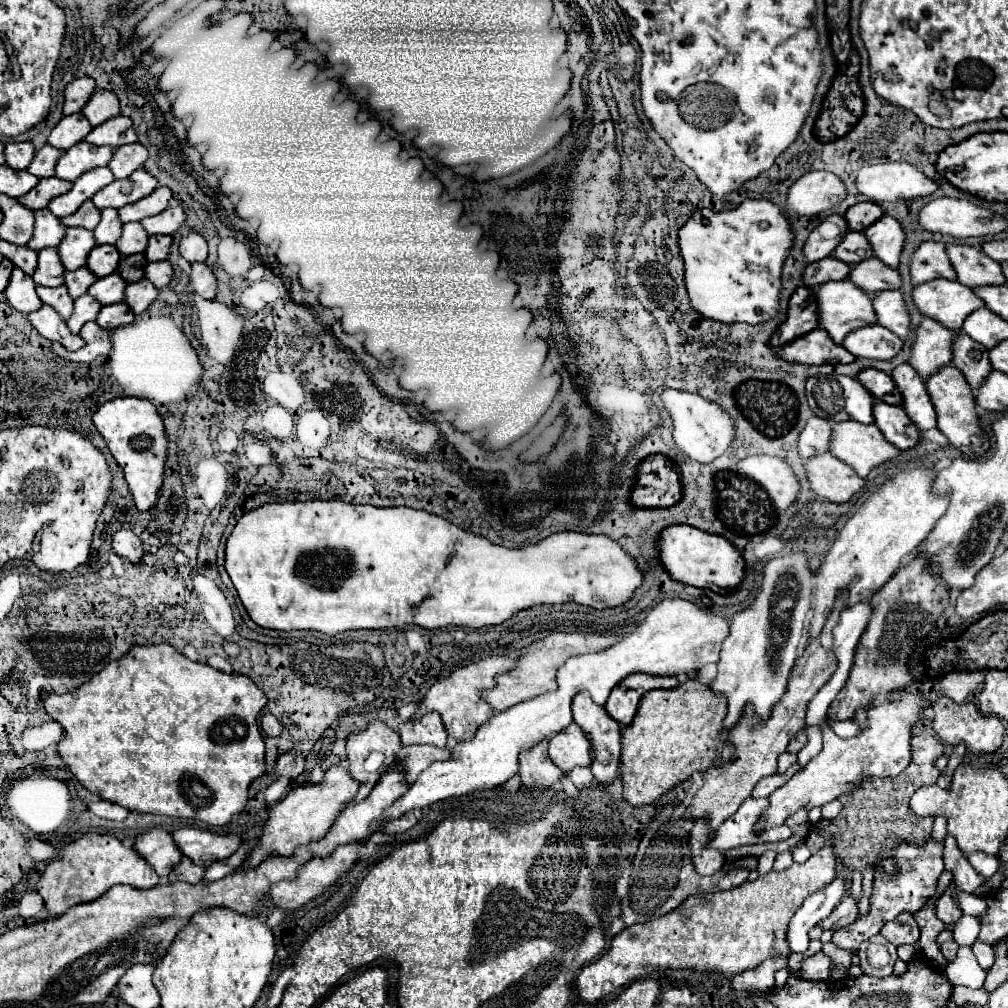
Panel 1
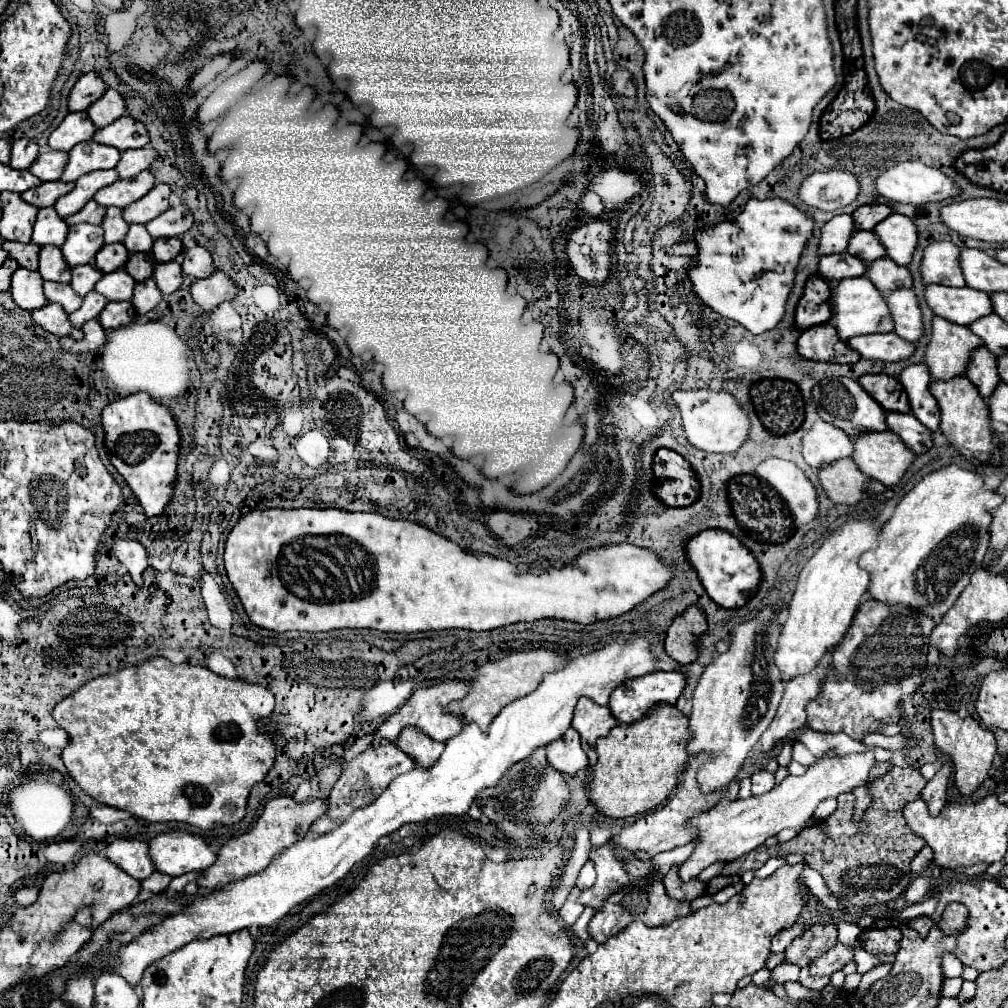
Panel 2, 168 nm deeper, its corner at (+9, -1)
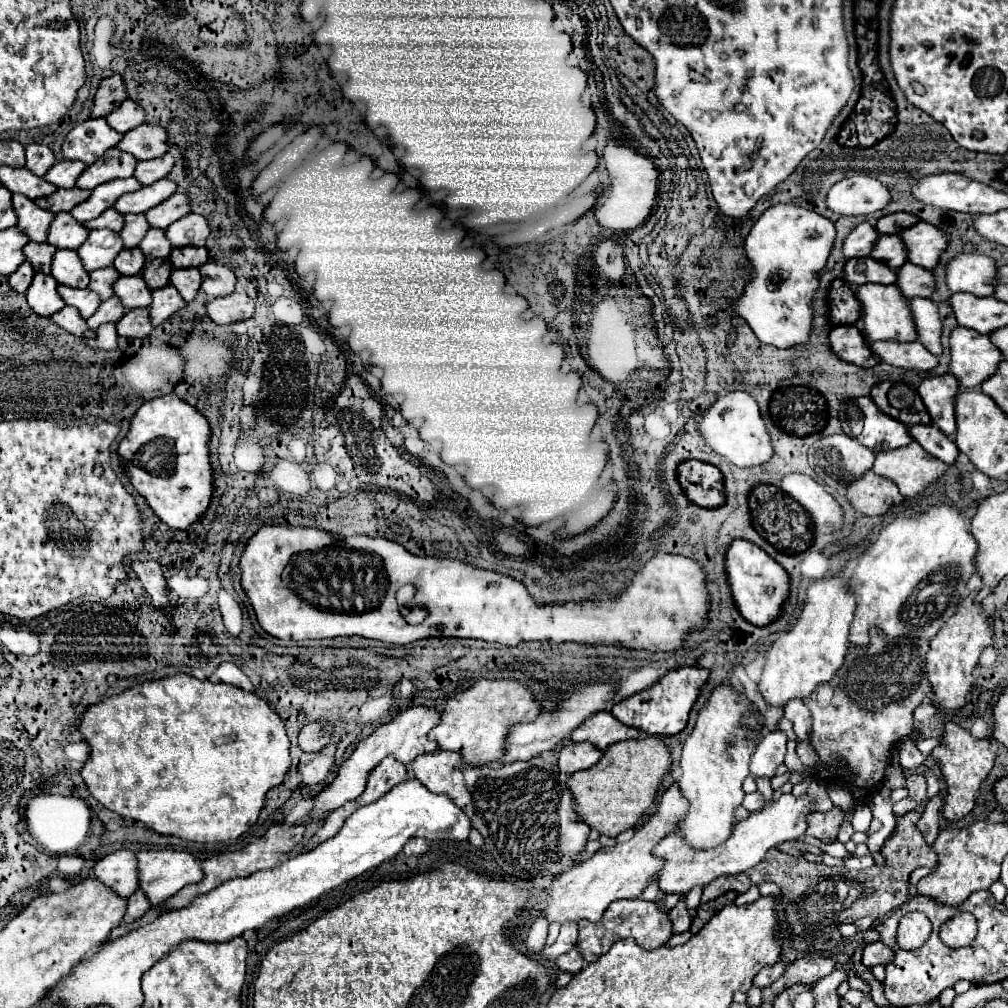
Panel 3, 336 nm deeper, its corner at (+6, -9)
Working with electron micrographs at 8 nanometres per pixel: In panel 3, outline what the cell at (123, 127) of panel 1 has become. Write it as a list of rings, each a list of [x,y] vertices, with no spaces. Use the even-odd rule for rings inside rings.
[[[142,123],[136,129],[132,129],[130,133],[124,133],[116,147],[120,151],[134,155],[138,161],[156,159],[156,157],[162,157],[168,149],[166,131],[158,125]]]

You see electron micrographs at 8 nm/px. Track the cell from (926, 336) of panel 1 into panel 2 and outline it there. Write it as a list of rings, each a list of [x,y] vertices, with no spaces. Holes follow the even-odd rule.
[[[935,317],[933,339],[927,345],[925,363],[929,365],[933,379],[953,379],[965,373],[971,353],[981,345],[983,343],[971,333],[971,329]]]

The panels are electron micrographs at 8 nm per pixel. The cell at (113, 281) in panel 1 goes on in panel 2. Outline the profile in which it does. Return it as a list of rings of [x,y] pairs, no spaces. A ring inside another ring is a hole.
[[[117,269],[113,273],[105,273],[95,285],[95,291],[103,293],[109,301],[131,301],[133,287],[135,279],[125,269]]]

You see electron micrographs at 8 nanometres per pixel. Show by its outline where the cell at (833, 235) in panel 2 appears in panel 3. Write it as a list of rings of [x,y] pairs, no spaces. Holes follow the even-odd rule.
[[[860,223],[846,235],[842,253],[846,259],[868,257],[876,239],[878,239],[878,231],[870,223]]]

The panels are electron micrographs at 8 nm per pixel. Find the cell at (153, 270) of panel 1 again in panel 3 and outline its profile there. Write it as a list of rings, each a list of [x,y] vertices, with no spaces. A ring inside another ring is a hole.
[[[196,267],[174,269],[170,275],[170,285],[174,285],[184,301],[192,301],[200,289],[200,273]]]

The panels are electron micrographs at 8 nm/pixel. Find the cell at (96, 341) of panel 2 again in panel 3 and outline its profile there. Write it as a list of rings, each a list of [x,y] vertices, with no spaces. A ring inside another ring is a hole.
[[[106,323],[106,325],[100,325],[98,331],[96,331],[96,339],[88,341],[84,339],[84,345],[88,345],[90,349],[104,349],[104,351],[112,351],[116,349],[116,339],[118,339],[118,333],[116,333],[116,327],[114,323]]]

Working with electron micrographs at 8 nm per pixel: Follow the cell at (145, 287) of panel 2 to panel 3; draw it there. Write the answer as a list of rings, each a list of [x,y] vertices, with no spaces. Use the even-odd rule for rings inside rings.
[[[166,285],[162,289],[152,291],[152,305],[150,305],[150,323],[156,327],[162,321],[166,321],[172,313],[182,309],[186,303],[178,295],[178,291],[172,285]]]

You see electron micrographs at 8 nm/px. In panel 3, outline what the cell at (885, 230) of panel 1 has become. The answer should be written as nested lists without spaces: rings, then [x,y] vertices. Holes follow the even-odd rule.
[[[924,221],[902,229],[900,239],[906,247],[908,261],[924,269],[932,269],[942,249],[946,249],[946,235],[940,229],[934,229],[934,225],[926,225]]]

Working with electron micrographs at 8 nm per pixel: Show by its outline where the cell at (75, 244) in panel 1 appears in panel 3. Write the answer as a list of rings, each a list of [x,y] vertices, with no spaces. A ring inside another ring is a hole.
[[[94,229],[76,251],[84,269],[90,273],[94,269],[110,267],[114,257],[122,251],[122,241],[118,233],[110,229]]]

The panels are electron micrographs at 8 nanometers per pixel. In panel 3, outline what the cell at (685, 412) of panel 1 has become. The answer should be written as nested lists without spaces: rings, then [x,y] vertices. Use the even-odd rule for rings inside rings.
[[[732,391],[718,397],[710,407],[706,407],[698,415],[698,433],[706,441],[706,445],[718,455],[726,457],[736,467],[752,467],[762,465],[772,457],[772,445],[766,427],[762,425],[760,409],[754,397],[744,391]]]

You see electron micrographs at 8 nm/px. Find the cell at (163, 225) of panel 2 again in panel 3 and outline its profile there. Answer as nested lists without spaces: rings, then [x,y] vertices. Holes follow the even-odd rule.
[[[188,213],[182,219],[174,221],[166,231],[166,239],[174,247],[186,247],[186,245],[204,245],[210,227],[208,221],[198,213]]]

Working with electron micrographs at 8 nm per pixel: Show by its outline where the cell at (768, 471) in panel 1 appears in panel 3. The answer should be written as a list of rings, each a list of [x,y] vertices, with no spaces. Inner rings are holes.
[[[804,473],[784,475],[780,479],[780,489],[808,511],[816,533],[834,533],[842,527],[840,505],[812,477]]]

